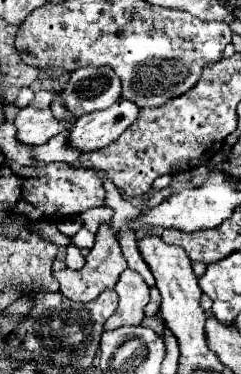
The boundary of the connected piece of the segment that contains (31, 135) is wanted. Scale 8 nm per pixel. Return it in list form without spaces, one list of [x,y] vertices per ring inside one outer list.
[[[38,91],[34,93],[34,99],[28,107],[20,109],[16,115],[16,129],[18,129],[18,139],[28,143],[28,145],[42,145],[50,137],[68,131],[70,123],[56,119],[52,115],[52,105],[54,93],[52,91]]]

